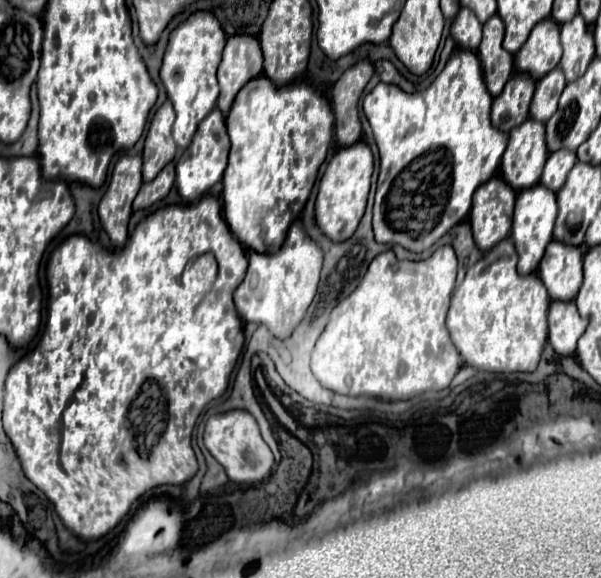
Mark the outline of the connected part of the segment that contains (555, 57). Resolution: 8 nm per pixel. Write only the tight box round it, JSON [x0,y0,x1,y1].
[514,19,562,81]

